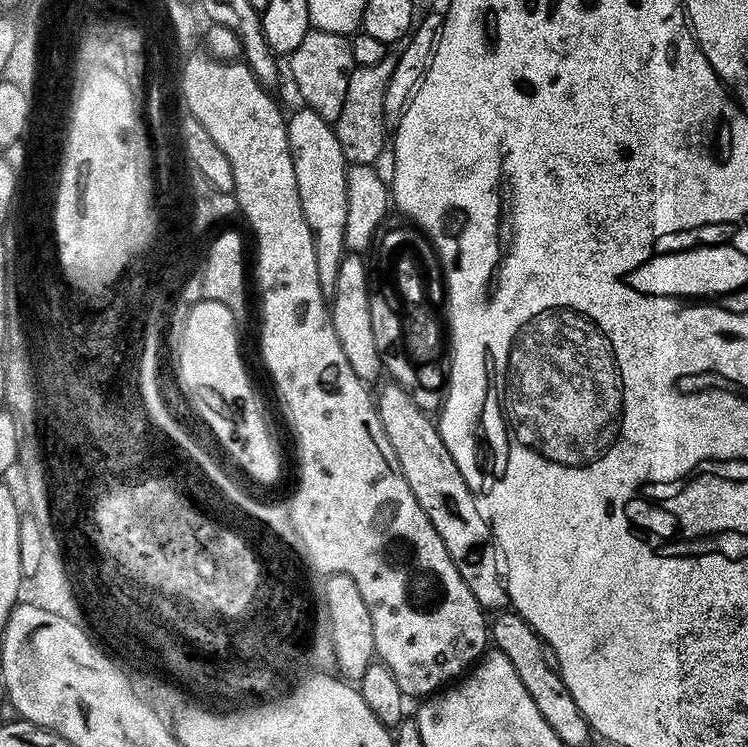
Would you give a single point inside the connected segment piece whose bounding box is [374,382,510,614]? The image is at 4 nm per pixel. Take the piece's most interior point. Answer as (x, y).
(442, 491)

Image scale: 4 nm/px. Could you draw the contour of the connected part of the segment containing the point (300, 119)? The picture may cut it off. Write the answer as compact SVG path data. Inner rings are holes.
M300 106L293 116L287 117L288 141L290 154L294 162L294 182L298 182L298 202L302 202L302 214L306 214L306 226L310 226L310 234L314 238L314 258L318 258L318 282L322 286L322 294L330 298L334 294L334 282L338 282L339 266L346 255L344 239L346 238L346 214L348 213L348 160L342 154L342 146L338 146L336 129L319 114L314 114L306 106Z

